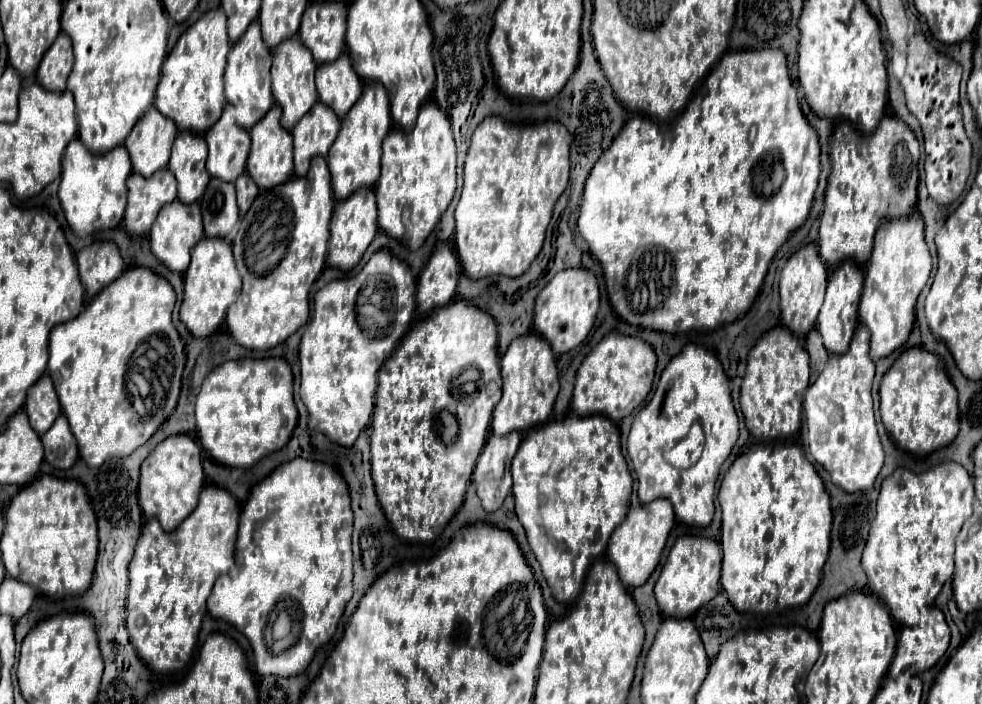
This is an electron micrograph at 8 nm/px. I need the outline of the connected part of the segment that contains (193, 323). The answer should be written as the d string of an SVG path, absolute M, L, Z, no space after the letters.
M204 237L192 249L192 263L184 273L184 301L180 307L180 319L188 327L188 331L204 339L212 335L224 321L226 309L238 299L240 295L240 275L234 265L232 245L218 237Z

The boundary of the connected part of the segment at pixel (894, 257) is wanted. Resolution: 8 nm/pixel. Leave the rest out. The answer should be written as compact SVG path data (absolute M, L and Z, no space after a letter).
M920 213L906 219L886 221L878 233L872 257L864 269L864 291L860 301L860 323L870 331L870 355L874 361L888 357L908 341L914 327L914 307L932 269L932 257L924 241Z

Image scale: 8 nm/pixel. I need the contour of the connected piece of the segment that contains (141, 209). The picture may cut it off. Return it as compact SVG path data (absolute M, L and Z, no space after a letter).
M168 169L156 171L152 177L132 173L128 177L128 205L124 229L130 235L146 235L162 205L176 199L176 179Z

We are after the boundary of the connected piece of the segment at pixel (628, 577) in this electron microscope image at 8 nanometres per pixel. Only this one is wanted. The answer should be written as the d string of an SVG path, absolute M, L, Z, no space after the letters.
M656 499L648 505L640 505L638 509L630 509L626 519L616 527L616 531L610 537L606 553L608 559L616 565L618 575L628 589L644 585L648 577L654 573L672 527L674 527L674 509L668 499Z

